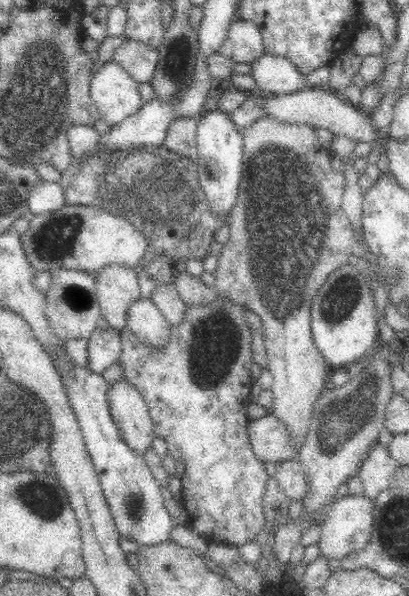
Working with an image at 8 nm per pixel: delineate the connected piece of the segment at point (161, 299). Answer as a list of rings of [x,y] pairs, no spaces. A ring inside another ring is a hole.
[[[157,283],[150,299],[156,304],[171,327],[181,322],[186,304],[178,293],[176,283]]]

